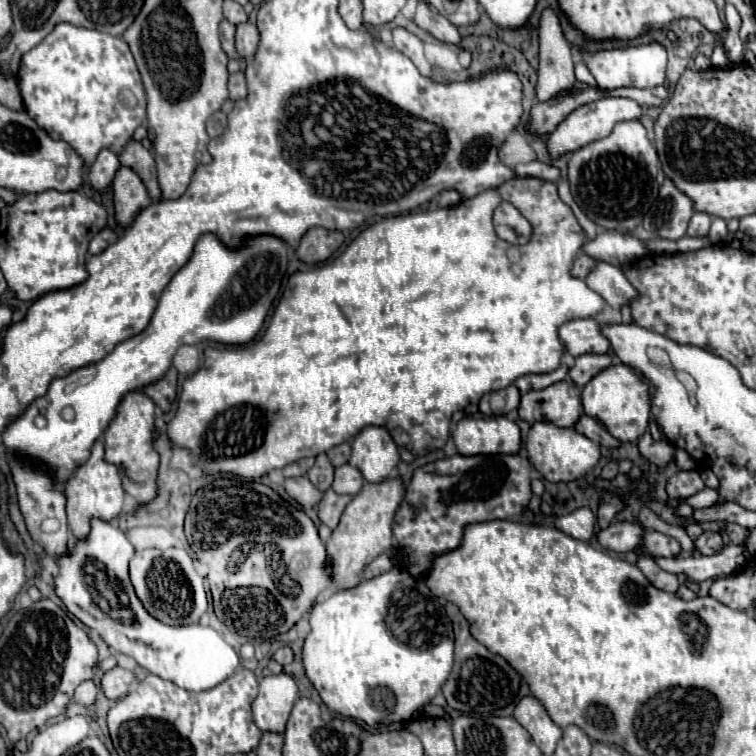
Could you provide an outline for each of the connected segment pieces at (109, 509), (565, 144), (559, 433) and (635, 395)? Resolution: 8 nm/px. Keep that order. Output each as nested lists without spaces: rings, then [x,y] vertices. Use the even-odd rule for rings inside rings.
[[[97,441],[93,445],[91,457],[73,473],[71,479],[65,483],[65,495],[67,495],[67,517],[69,517],[69,529],[75,539],[85,539],[91,525],[89,521],[93,517],[101,521],[117,519],[123,513],[123,487],[121,487],[121,475],[115,465],[107,465],[103,459],[103,443]]]
[[[607,97],[607,99],[601,99],[601,101],[593,101],[593,103],[587,103],[579,109],[575,109],[565,121],[561,121],[557,125],[557,129],[551,133],[549,137],[549,153],[551,157],[559,157],[567,151],[575,151],[591,141],[597,141],[597,139],[603,139],[607,137],[613,127],[619,123],[619,121],[633,121],[633,119],[639,119],[643,113],[643,107],[633,101],[633,99],[623,99],[623,97]]]
[[[551,421],[533,423],[525,447],[529,453],[529,461],[547,481],[575,481],[589,469],[593,469],[599,461],[599,443],[583,437],[573,427],[561,429],[557,425],[551,425]]]
[[[619,363],[599,371],[581,391],[581,403],[589,417],[599,419],[605,429],[619,441],[637,441],[649,425],[651,409],[651,387],[631,367]]]

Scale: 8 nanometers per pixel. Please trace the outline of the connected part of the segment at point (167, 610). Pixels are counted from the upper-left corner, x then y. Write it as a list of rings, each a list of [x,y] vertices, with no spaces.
[[[185,549],[137,551],[131,559],[131,583],[147,613],[165,625],[193,625],[207,611],[203,579],[197,575],[193,559]]]

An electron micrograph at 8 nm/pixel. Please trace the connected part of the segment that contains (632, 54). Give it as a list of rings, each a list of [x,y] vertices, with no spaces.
[[[653,41],[649,45],[637,47],[623,47],[623,49],[599,49],[599,51],[583,51],[579,55],[591,75],[595,77],[597,85],[603,89],[617,89],[617,87],[657,87],[665,83],[665,67],[667,67],[667,49]]]

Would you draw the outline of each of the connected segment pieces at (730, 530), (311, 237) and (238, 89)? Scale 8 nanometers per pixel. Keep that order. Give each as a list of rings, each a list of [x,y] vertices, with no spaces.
[[[727,523],[727,535],[729,535],[729,541],[733,545],[745,545],[747,543],[747,529],[741,527],[741,525],[735,525],[735,523]]]
[[[323,227],[309,229],[301,245],[297,247],[297,257],[303,263],[321,263],[327,261],[343,243],[343,235],[339,231],[327,231]]]
[[[239,71],[239,73],[233,73],[229,77],[229,97],[233,101],[237,99],[243,99],[247,95],[247,83],[245,83],[245,73]]]

